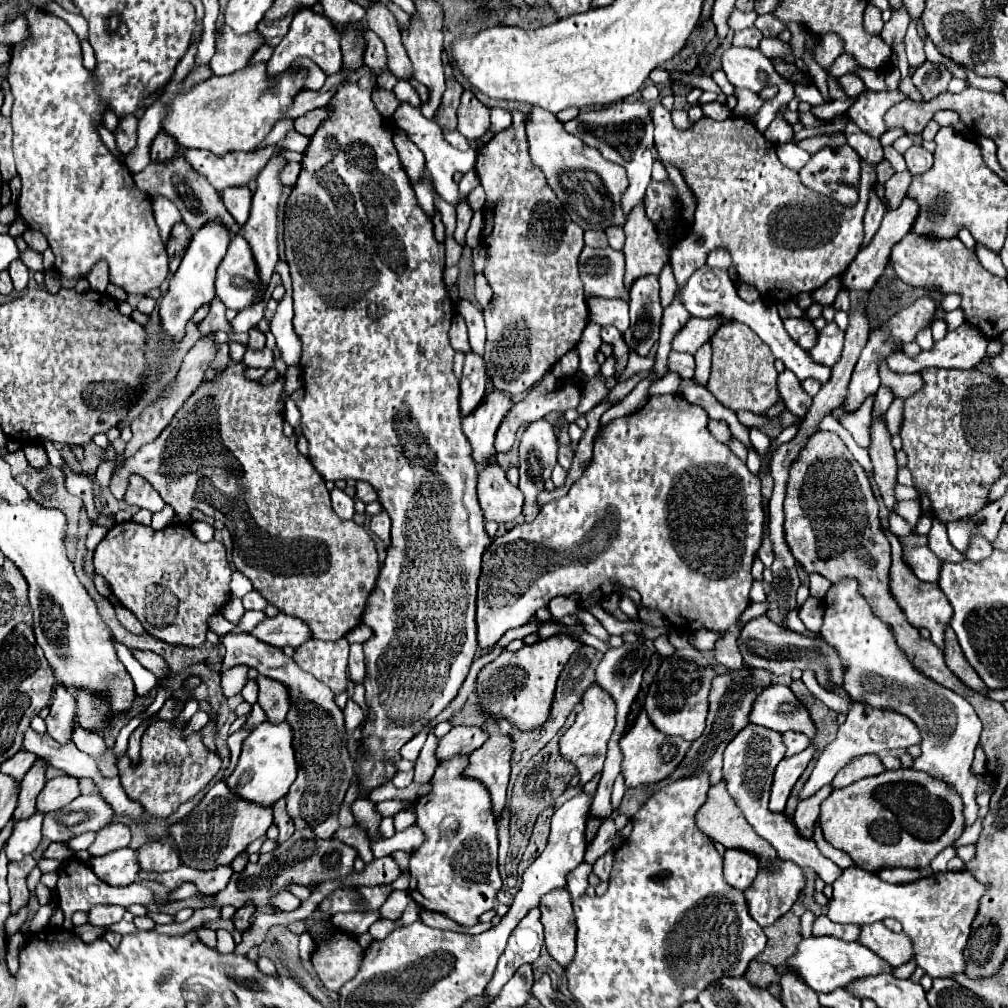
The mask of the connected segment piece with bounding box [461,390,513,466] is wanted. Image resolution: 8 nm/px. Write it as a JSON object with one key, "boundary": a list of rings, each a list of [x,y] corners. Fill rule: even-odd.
{"boundary":[[[495,390],[491,394],[485,394],[483,402],[479,402],[479,406],[467,418],[463,418],[463,434],[469,438],[473,446],[473,460],[479,466],[483,466],[483,462],[487,462],[487,458],[495,454],[495,432],[511,408],[511,396]]]}

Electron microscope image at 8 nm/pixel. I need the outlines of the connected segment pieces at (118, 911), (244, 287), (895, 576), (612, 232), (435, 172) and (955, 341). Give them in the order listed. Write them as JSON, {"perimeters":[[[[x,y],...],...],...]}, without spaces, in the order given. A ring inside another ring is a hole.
{"perimeters":[[[[95,906],[89,912],[89,924],[108,927],[119,922],[123,914],[125,914],[123,906]]],[[[237,234],[227,248],[225,258],[217,268],[217,296],[227,308],[245,310],[251,298],[259,292],[259,280],[255,276],[255,260],[241,234]]],[[[884,531],[884,534],[890,542],[892,552],[891,572],[889,572],[891,596],[895,598],[899,608],[905,612],[907,622],[915,628],[927,628],[931,632],[931,642],[937,648],[943,648],[943,632],[951,620],[951,604],[947,602],[947,598],[943,598],[943,592],[939,590],[937,584],[919,582],[915,578],[915,574],[911,574],[911,570],[907,570],[907,566],[903,566],[903,562],[901,562],[902,546],[898,537],[890,531]]],[[[611,226],[611,228],[605,230],[605,234],[607,234],[607,238],[609,238],[609,246],[611,246],[611,248],[617,248],[617,250],[623,248],[623,238],[625,238],[625,234],[623,234],[623,228],[621,228],[621,226]]],[[[399,104],[399,108],[395,110],[393,114],[393,120],[397,124],[397,128],[405,130],[405,134],[417,144],[417,148],[425,154],[425,167],[431,180],[433,180],[433,186],[435,190],[441,194],[441,198],[449,204],[453,204],[457,200],[457,184],[453,180],[453,174],[455,172],[461,172],[465,174],[467,168],[475,168],[477,160],[477,152],[475,150],[465,150],[465,152],[459,152],[457,148],[449,146],[445,140],[443,140],[443,132],[441,128],[433,122],[433,120],[427,120],[419,108],[411,106],[411,104]]],[[[961,324],[957,330],[949,332],[941,342],[935,342],[931,352],[923,350],[919,352],[915,358],[907,356],[903,350],[895,350],[887,356],[887,364],[893,372],[919,372],[923,368],[936,367],[936,368],[975,368],[975,364],[985,356],[983,350],[987,348],[987,340],[981,338],[983,334],[979,334],[975,330],[975,326],[965,326]]]]}

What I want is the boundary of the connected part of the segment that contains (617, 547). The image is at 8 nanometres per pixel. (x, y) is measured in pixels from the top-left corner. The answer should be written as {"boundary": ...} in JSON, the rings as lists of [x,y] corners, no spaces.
{"boundary":[[[665,394],[665,396],[651,396],[647,406],[643,406],[639,412],[625,416],[625,418],[615,418],[599,432],[595,446],[593,446],[593,458],[587,464],[581,478],[577,478],[575,484],[569,488],[569,492],[563,498],[551,500],[547,506],[543,506],[543,510],[535,518],[535,522],[529,522],[529,524],[523,522],[523,524],[513,526],[507,534],[497,536],[491,542],[491,546],[485,550],[483,570],[481,570],[481,578],[479,578],[479,590],[477,590],[477,614],[475,614],[477,642],[479,642],[481,650],[495,646],[507,630],[527,624],[535,616],[535,610],[547,606],[549,600],[555,598],[555,596],[573,598],[577,602],[587,600],[591,596],[597,598],[597,600],[603,600],[603,598],[607,598],[609,594],[615,592],[613,582],[619,582],[625,588],[637,590],[641,594],[641,604],[645,608],[659,610],[671,622],[673,628],[679,628],[685,634],[697,632],[699,628],[723,632],[723,638],[719,638],[719,642],[715,644],[717,664],[725,666],[729,672],[749,668],[745,664],[741,652],[739,652],[737,640],[739,640],[739,634],[741,634],[741,628],[743,628],[741,614],[751,604],[751,598],[749,598],[749,590],[751,590],[751,584],[753,584],[751,566],[753,566],[755,554],[761,546],[761,532],[763,532],[761,482],[759,482],[759,476],[749,472],[749,468],[743,460],[739,460],[725,444],[717,442],[711,436],[711,432],[707,430],[707,420],[709,420],[709,416],[705,414],[705,410],[701,406],[689,404],[687,400],[683,400],[677,394]]]}

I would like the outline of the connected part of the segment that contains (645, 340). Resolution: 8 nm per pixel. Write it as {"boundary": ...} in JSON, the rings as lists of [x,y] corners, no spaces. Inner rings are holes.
{"boundary":[[[647,276],[635,282],[629,292],[629,310],[631,326],[623,334],[629,350],[639,356],[647,356],[653,344],[659,340],[659,322],[661,322],[661,302],[659,302],[659,278]]]}

